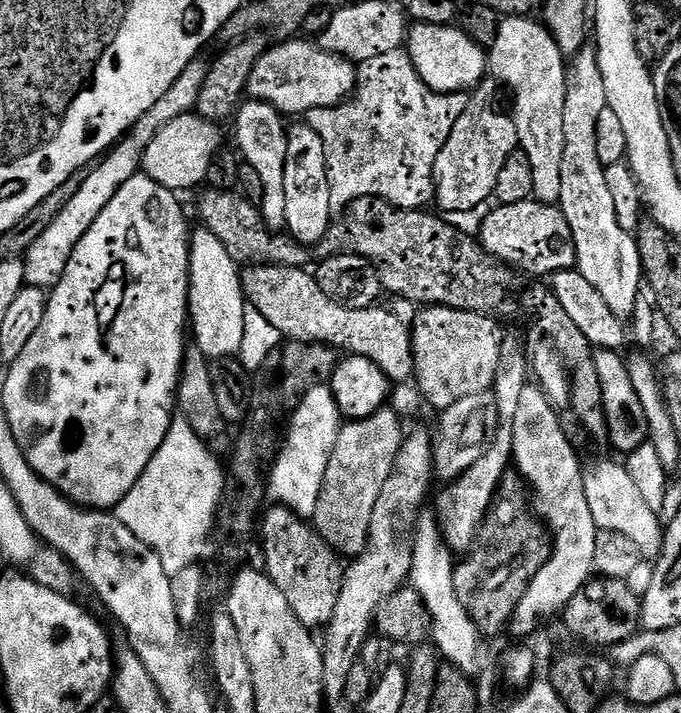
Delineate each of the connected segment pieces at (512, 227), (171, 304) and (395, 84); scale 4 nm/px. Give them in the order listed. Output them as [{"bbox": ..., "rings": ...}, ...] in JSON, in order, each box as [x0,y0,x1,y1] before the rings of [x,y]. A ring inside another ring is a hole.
[{"bbox":[478,198,576,276],"rings":[[[529,198],[513,204],[500,204],[482,221],[478,239],[485,252],[513,270],[521,268],[532,276],[559,274],[576,268],[576,243],[563,210]]]},{"bbox":[2,175,190,510],"rings":[[[147,175],[143,177],[143,181],[146,187],[154,189],[156,192],[148,192],[145,196],[135,196],[135,194],[132,193],[132,190],[134,190],[133,185],[123,184],[118,190],[118,194],[114,194],[114,198],[110,198],[106,210],[102,210],[102,214],[98,214],[98,218],[94,218],[94,226],[90,226],[90,230],[86,230],[86,234],[82,234],[78,246],[74,246],[74,250],[70,254],[70,262],[66,266],[62,278],[57,282],[55,288],[51,289],[42,326],[38,326],[38,330],[34,330],[34,338],[30,338],[30,342],[26,342],[26,350],[22,350],[22,354],[18,354],[18,358],[11,361],[9,368],[12,369],[9,370],[8,377],[4,380],[4,399],[2,399],[2,405],[5,408],[6,418],[9,419],[10,429],[13,431],[14,438],[17,439],[18,446],[24,451],[29,466],[31,466],[45,482],[50,486],[57,488],[63,496],[67,496],[73,504],[79,504],[81,508],[112,510],[115,509],[116,505],[122,502],[122,498],[126,498],[126,494],[130,494],[134,482],[138,482],[138,478],[144,473],[146,466],[150,466],[150,458],[154,458],[158,446],[162,446],[162,442],[166,438],[166,434],[172,425],[174,413],[178,408],[176,403],[176,388],[180,385],[180,367],[184,361],[184,349],[186,347],[184,332],[186,336],[186,329],[190,324],[190,317],[188,315],[188,267],[190,266],[188,246],[190,243],[190,227],[188,228],[188,220],[184,217],[183,206],[176,201],[178,196],[175,191],[168,191],[166,186],[156,184],[154,178]]]},{"bbox":[306,48,470,213],"rings":[[[395,48],[394,50],[389,50],[386,54],[378,54],[378,58],[363,61],[358,68],[358,83],[351,98],[345,100],[342,104],[336,104],[333,108],[315,108],[306,113],[306,122],[316,131],[318,138],[322,138],[322,146],[326,150],[326,170],[328,171],[328,181],[330,182],[330,206],[333,213],[343,213],[344,209],[349,208],[358,198],[366,198],[367,196],[375,196],[378,200],[393,204],[395,208],[420,210],[428,206],[428,203],[431,205],[436,191],[434,179],[436,159],[442,150],[442,146],[446,146],[446,142],[450,138],[458,118],[462,118],[462,114],[466,114],[469,106],[470,96],[467,92],[432,92],[430,86],[426,86],[426,82],[422,82],[414,62],[408,57],[408,53],[404,48]]]}]

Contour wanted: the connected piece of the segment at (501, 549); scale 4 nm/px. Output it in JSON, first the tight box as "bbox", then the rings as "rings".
{"bbox":[454,470,553,634],"rings":[[[509,470],[496,491],[496,502],[488,511],[476,543],[461,559],[464,561],[456,564],[454,574],[454,594],[458,594],[458,602],[462,602],[466,614],[470,614],[481,633],[489,634],[495,628],[507,629],[511,625],[522,594],[526,594],[538,570],[552,556],[553,543],[548,525],[537,517],[530,503],[530,489],[523,476]]]}

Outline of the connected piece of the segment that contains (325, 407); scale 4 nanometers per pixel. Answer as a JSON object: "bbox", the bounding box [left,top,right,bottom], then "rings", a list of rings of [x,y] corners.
{"bbox":[267,384,342,519],"rings":[[[320,384],[302,398],[288,425],[284,446],[279,449],[269,473],[267,497],[273,503],[288,507],[302,519],[313,519],[330,454],[341,427],[342,417],[328,384]]]}

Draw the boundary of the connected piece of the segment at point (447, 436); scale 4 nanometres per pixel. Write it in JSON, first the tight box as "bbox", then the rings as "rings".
{"bbox":[433,391,499,482],"rings":[[[491,391],[482,394],[470,394],[470,398],[462,398],[454,402],[454,406],[443,409],[439,413],[440,421],[434,427],[433,473],[437,481],[451,482],[463,472],[470,470],[490,448],[498,430],[499,410]]]}

